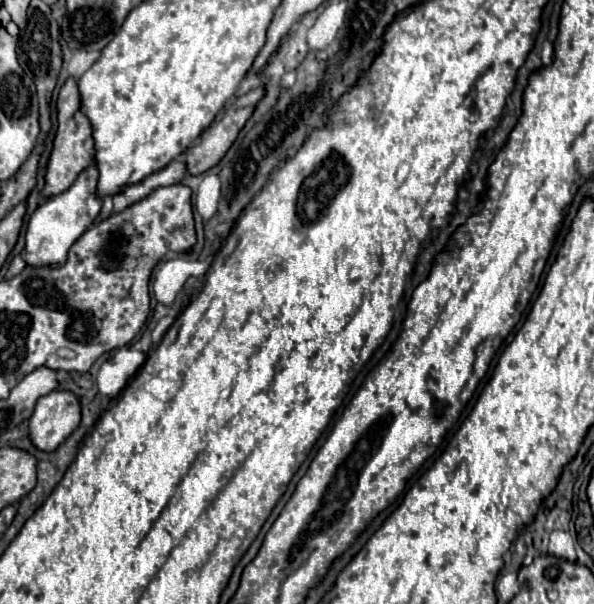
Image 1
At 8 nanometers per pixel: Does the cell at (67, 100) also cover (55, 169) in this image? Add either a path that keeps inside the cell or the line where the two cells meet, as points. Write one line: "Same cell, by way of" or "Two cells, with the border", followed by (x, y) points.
Same cell, by way of (67, 135)

